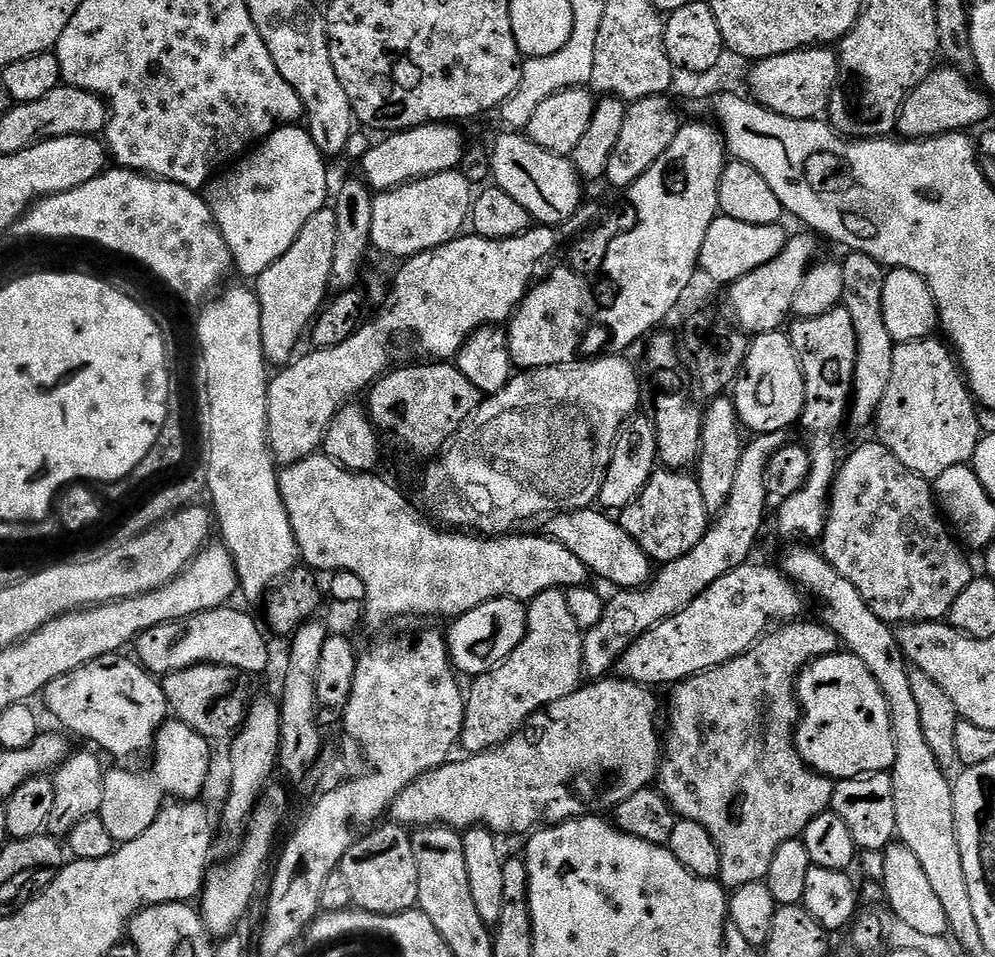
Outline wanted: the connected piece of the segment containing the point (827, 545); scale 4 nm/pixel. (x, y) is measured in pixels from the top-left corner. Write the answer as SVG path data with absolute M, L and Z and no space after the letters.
M879 442L864 444L861 448L854 449L845 458L844 465L841 463L836 469L836 477L832 480L832 490L826 507L828 518L824 522L824 534L818 541L819 551L835 572L842 578L846 578L859 590L862 598L867 602L868 608L874 610L874 614L878 614L878 618L882 618L889 626L931 624L943 621L948 615L950 606L954 606L954 598L958 598L958 594L962 594L962 590L966 590L966 586L974 578L974 572L972 572L971 566L968 565L967 558L964 557L965 549L957 543L949 525L942 519L942 513L936 503L933 485L918 474L908 470L884 444Z

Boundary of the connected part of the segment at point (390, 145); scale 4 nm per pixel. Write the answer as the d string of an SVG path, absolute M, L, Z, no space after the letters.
M451 123L423 124L417 128L407 128L404 132L393 132L385 135L381 144L376 144L360 160L360 172L363 183L367 184L373 193L391 192L394 188L401 188L412 180L420 180L424 176L433 176L443 172L451 172L459 169L466 151L464 136L459 132L459 127Z

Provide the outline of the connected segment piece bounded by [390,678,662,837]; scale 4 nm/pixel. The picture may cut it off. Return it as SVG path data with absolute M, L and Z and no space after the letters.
M605 678L585 683L577 688L574 694L546 706L541 712L536 712L530 717L527 724L511 736L504 744L499 744L497 748L492 748L489 752L477 752L469 755L468 760L449 762L436 768L433 772L428 772L422 778L418 778L394 801L390 809L390 816L395 823L401 826L407 826L409 829L431 828L433 826L443 826L457 830L467 830L470 828L485 827L493 834L499 834L501 837L512 836L515 832L524 832L531 834L541 826L551 826L560 824L564 820L574 820L581 816L590 816L593 814L604 814L615 809L618 802L626 802L630 794L638 794L638 790L649 787L657 779L658 769L662 759L662 728L656 725L656 719L661 719L662 704L656 701L656 696L651 687L635 684L633 680L623 678Z

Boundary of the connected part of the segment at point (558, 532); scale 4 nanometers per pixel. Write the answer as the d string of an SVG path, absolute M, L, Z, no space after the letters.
M595 507L579 508L577 512L559 512L547 524L547 535L562 542L562 546L566 546L570 554L575 554L595 579L597 576L598 579L613 584L613 589L643 588L653 575L653 561L649 560L642 546L638 546L638 542L634 542L611 515Z

